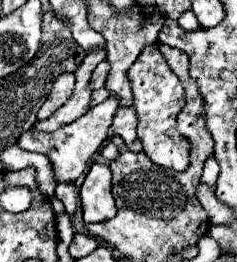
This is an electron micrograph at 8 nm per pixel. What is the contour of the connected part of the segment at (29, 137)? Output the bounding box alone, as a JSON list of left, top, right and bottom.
[18,95,118,183]

